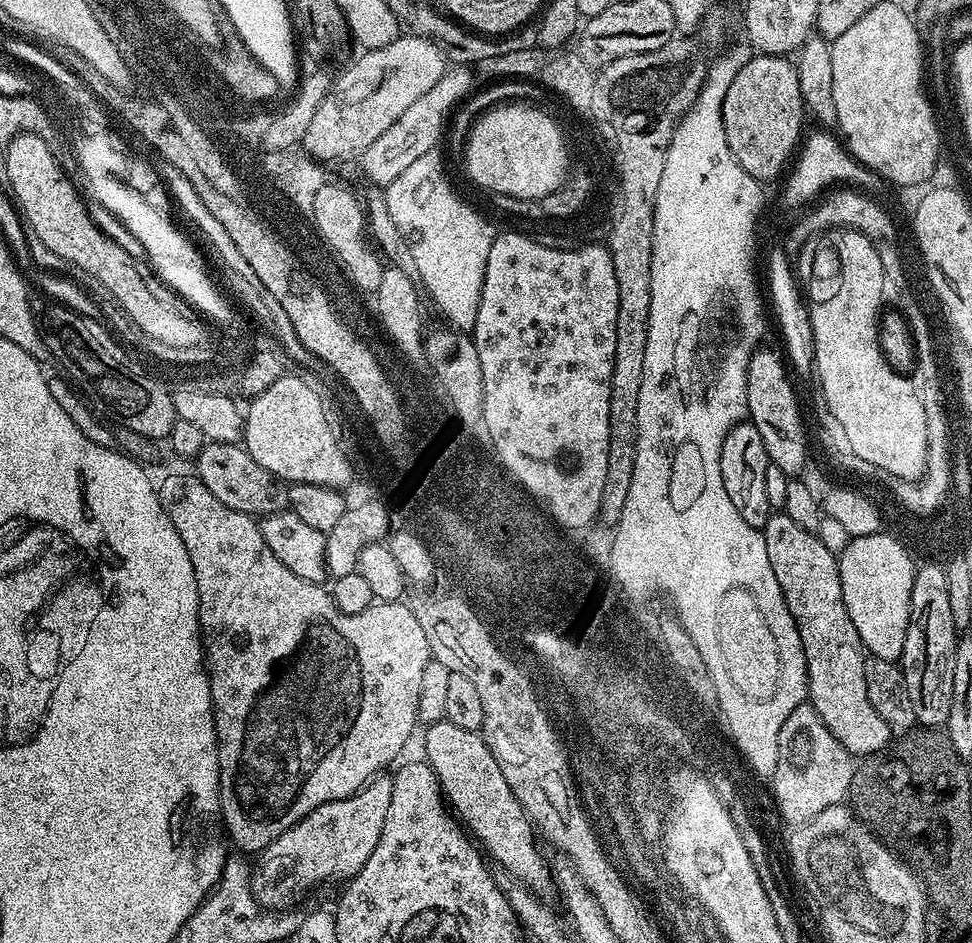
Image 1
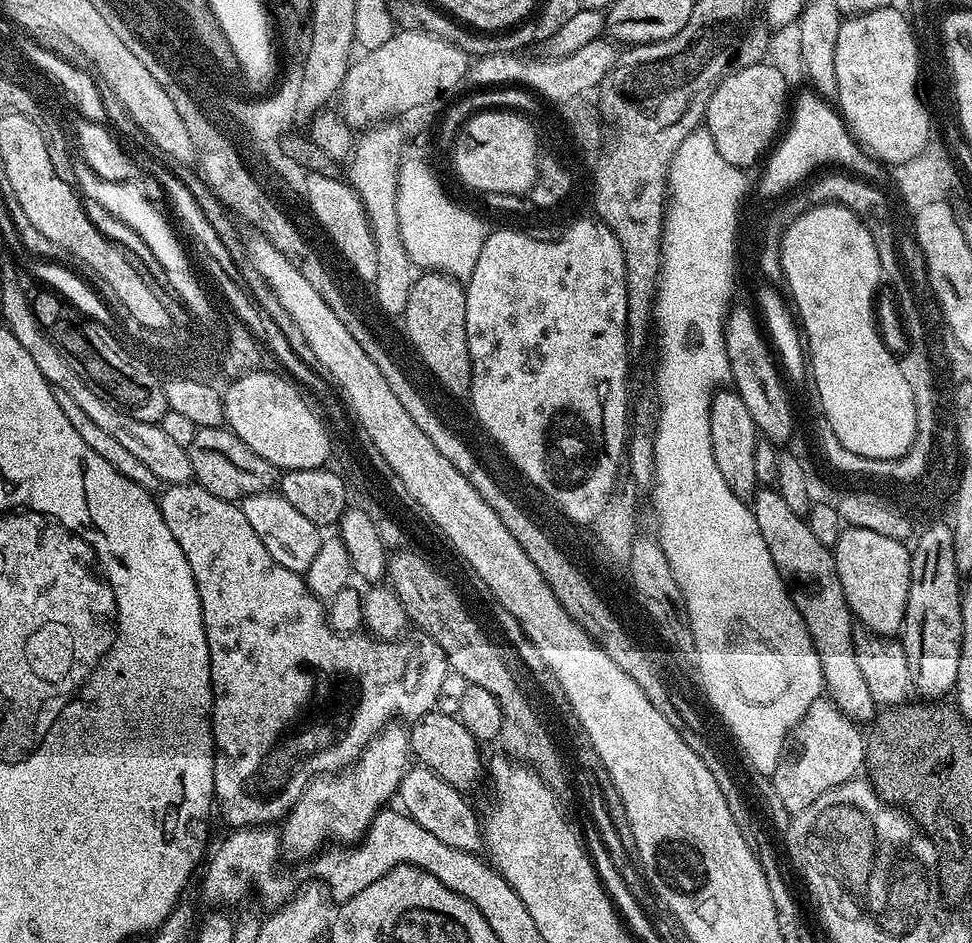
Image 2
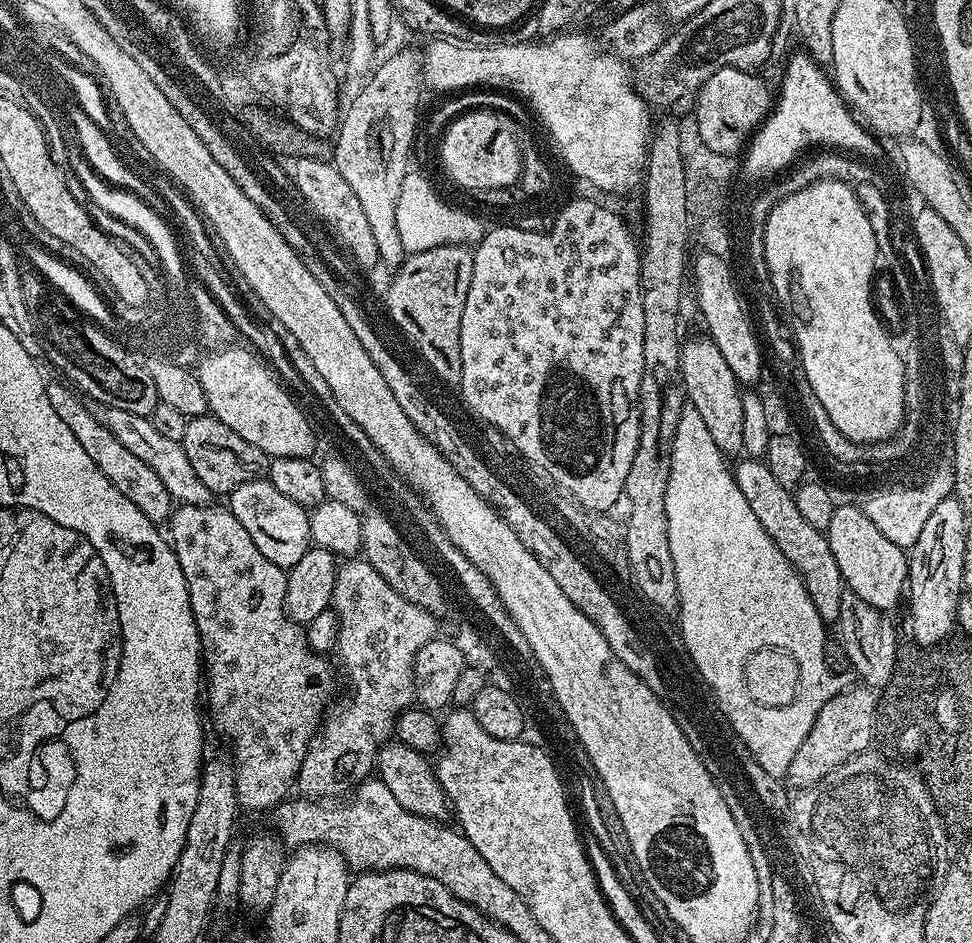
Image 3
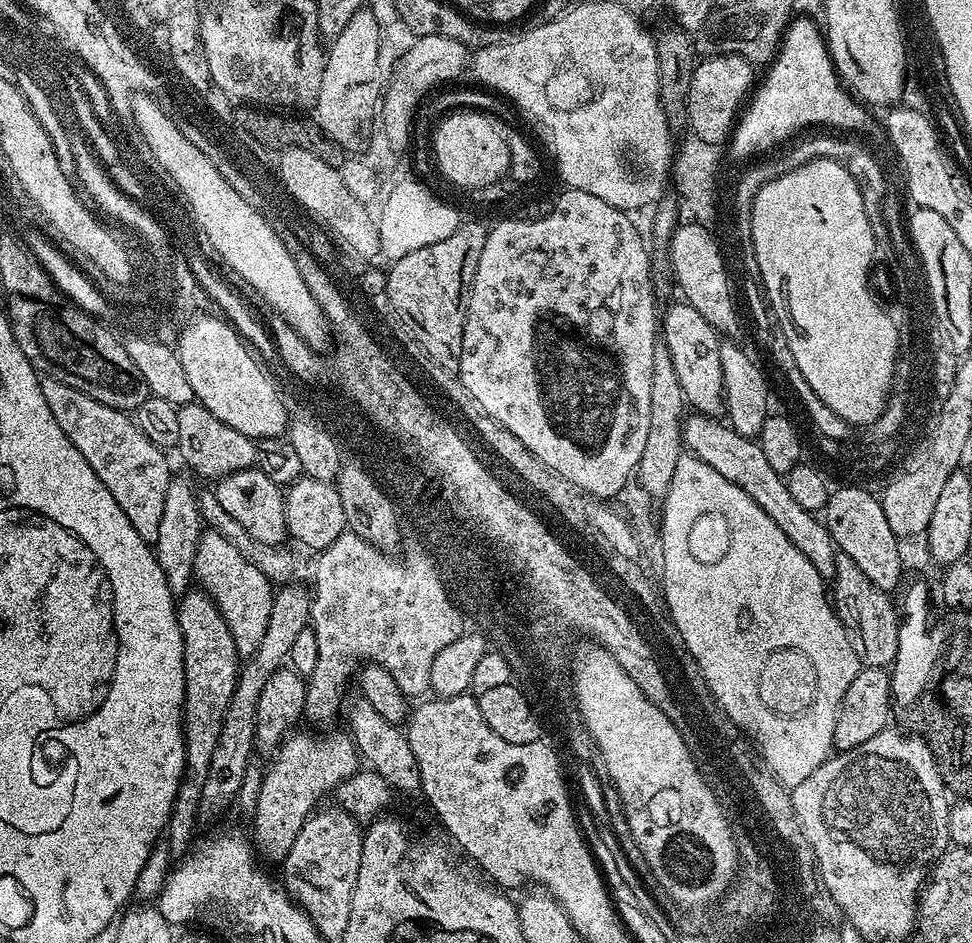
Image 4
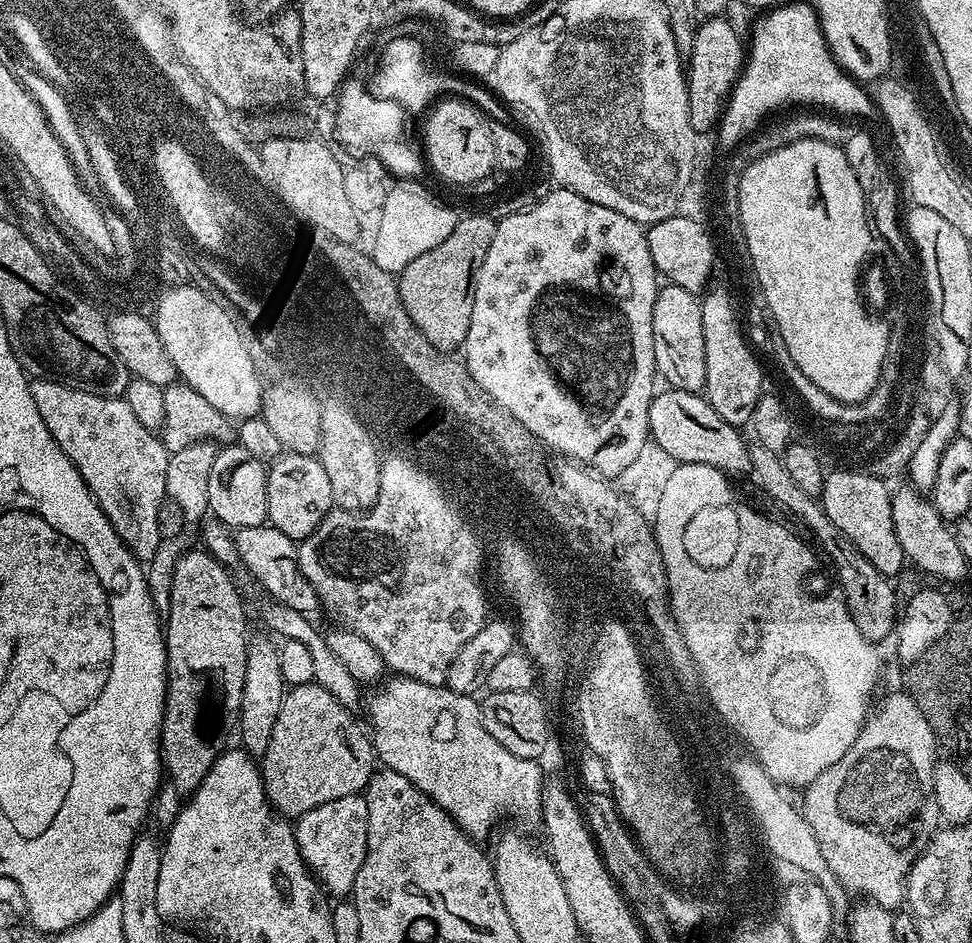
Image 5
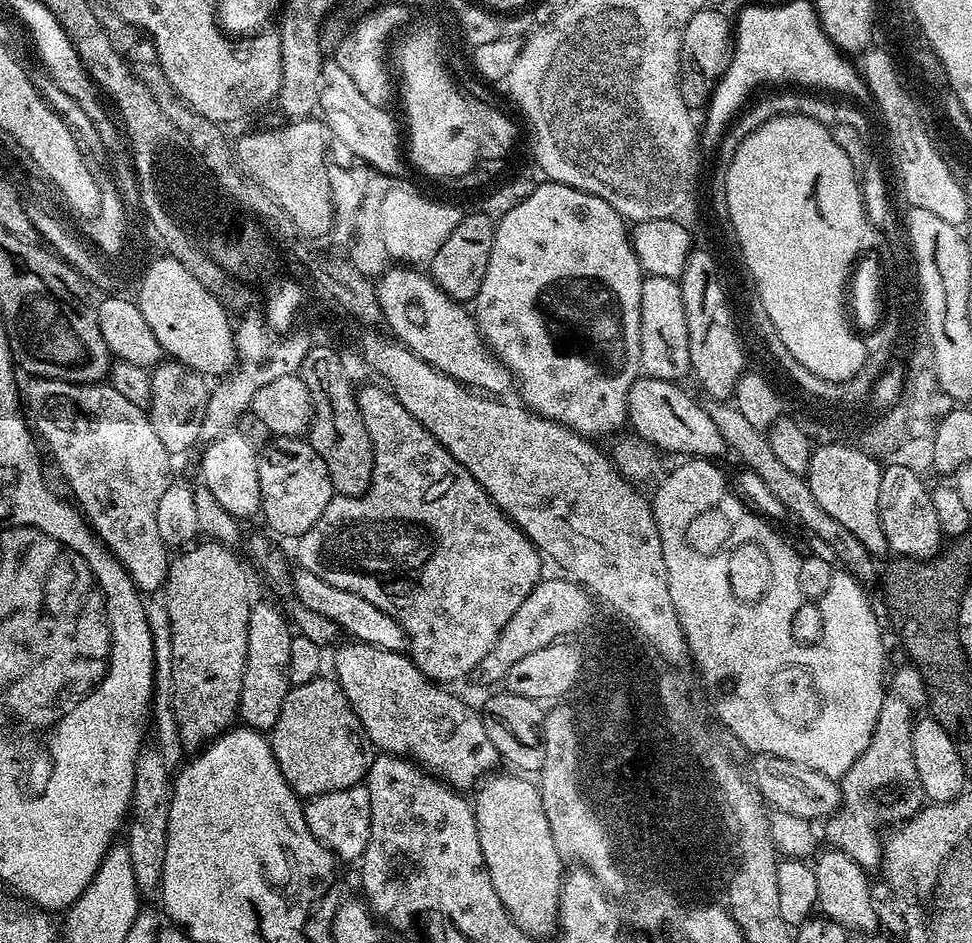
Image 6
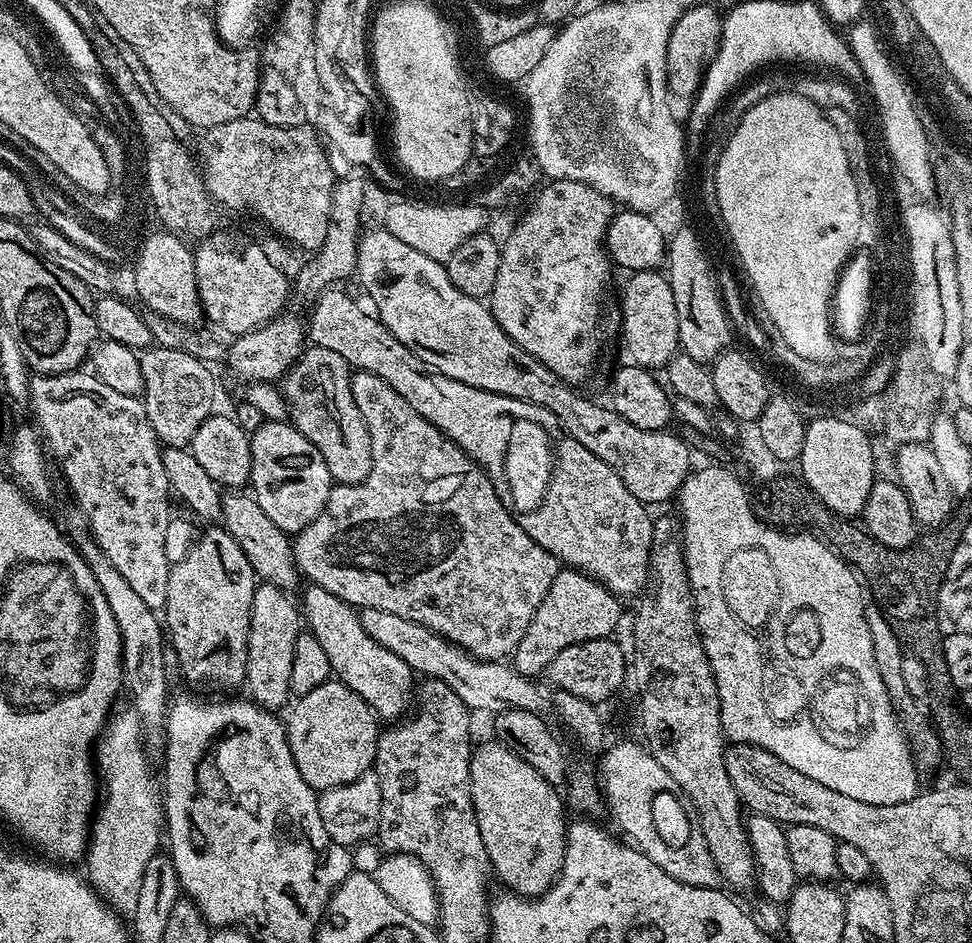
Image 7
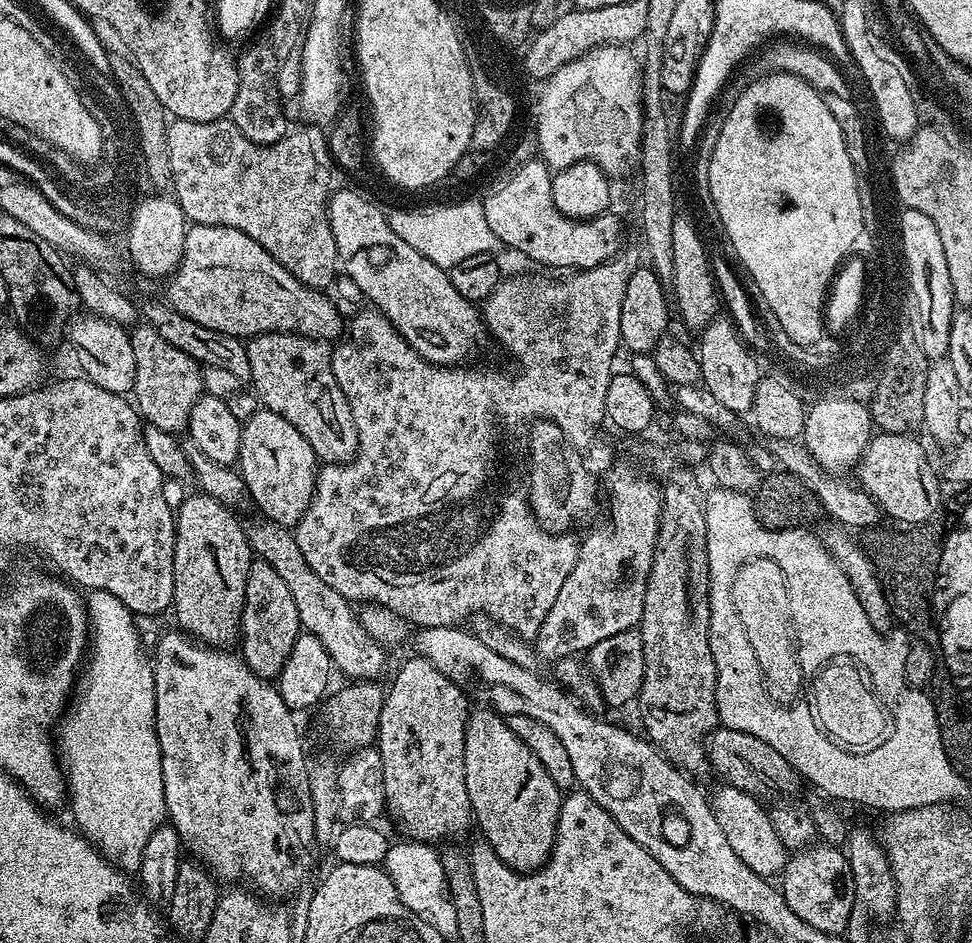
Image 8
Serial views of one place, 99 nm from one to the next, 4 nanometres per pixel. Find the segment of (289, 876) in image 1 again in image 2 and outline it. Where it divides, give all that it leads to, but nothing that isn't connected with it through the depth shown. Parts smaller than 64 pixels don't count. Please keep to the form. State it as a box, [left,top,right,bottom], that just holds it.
[280,722,410,854]

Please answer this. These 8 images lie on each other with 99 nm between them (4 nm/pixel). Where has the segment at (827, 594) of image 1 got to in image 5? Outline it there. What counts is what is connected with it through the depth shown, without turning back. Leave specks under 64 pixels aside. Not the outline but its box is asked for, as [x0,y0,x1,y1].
[649,387,751,478]

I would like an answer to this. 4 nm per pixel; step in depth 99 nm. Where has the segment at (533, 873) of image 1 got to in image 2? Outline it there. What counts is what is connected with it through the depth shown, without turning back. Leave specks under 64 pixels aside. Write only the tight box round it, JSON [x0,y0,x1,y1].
[408,711,486,794]

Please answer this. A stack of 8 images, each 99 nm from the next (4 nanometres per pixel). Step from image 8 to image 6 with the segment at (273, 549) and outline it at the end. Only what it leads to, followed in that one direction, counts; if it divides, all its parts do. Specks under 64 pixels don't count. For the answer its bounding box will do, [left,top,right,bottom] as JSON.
[334,642,501,790]

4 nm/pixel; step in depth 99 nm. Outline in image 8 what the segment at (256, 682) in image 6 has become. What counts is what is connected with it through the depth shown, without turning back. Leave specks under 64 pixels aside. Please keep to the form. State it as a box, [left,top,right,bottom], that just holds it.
[240,558,302,679]

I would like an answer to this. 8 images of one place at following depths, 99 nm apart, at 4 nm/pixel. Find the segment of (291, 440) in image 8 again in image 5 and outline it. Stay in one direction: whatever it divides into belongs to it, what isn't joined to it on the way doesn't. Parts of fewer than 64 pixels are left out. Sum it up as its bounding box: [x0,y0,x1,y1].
[266,452,334,542]

